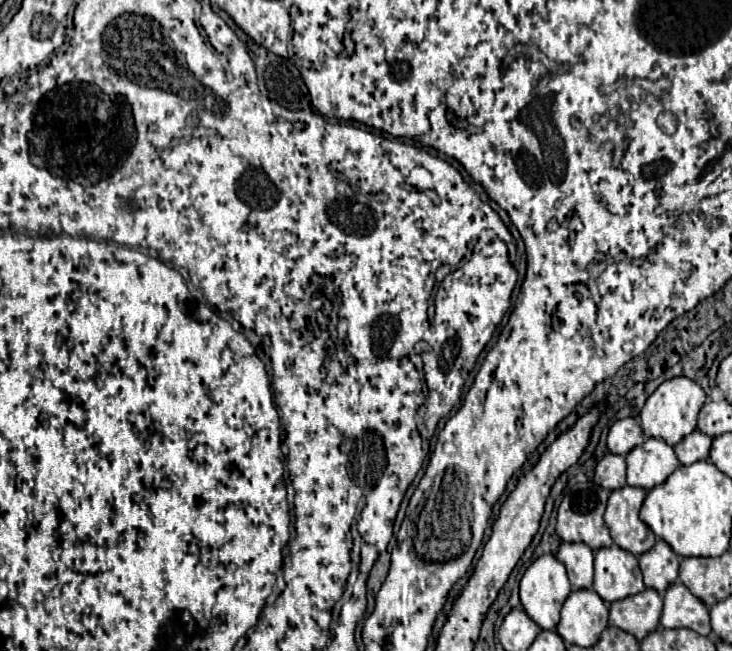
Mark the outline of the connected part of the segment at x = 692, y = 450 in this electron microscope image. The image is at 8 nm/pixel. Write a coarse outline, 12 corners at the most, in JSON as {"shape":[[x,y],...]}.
{"shape":[[695,430],[675,454],[683,466],[709,458],[711,438]]}

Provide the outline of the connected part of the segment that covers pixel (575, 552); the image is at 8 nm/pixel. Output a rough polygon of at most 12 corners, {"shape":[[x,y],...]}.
{"shape":[[561,544],[573,588],[593,586],[593,550]]}

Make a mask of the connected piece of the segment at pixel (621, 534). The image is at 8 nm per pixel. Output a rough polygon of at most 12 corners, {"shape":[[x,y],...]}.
{"shape":[[611,492],[605,524],[613,544],[633,556],[657,542],[639,520],[645,492]]}

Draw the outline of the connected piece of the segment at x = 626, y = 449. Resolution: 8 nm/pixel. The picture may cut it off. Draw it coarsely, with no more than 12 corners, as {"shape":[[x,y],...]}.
{"shape":[[635,418],[617,420],[609,452],[627,456],[645,436]]}

